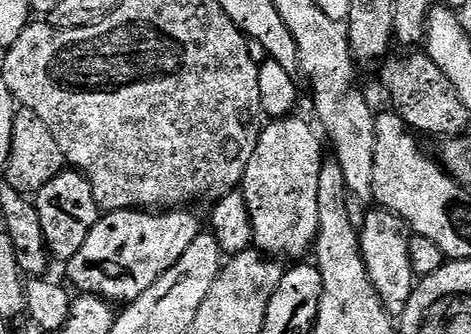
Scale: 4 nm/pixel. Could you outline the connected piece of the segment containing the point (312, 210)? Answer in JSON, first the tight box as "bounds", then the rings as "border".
{"bounds":[241,117,325,258],"border":[[[297,117],[275,118],[264,127],[241,185],[253,222],[254,247],[272,258],[306,257],[319,233],[317,178],[325,159],[324,141]]]}

